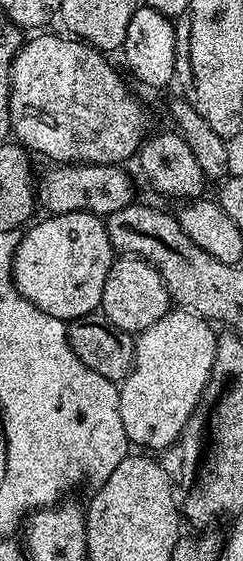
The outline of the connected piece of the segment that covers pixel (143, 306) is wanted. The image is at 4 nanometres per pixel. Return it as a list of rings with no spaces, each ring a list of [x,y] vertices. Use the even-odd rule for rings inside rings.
[[[125,254],[112,261],[109,276],[105,276],[101,303],[102,317],[108,322],[133,336],[138,336],[145,328],[157,324],[157,320],[161,320],[161,316],[165,316],[172,306],[171,294],[157,268],[153,268],[136,254]]]

